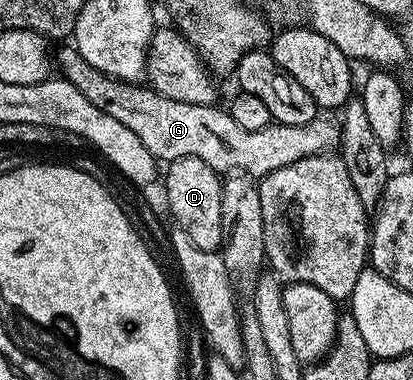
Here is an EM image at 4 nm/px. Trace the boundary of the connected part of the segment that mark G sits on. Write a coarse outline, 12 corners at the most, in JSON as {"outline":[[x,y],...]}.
{"outline":[[69,44],[60,77],[162,163],[258,180],[338,149],[332,117],[247,132],[214,104],[109,78]]}

